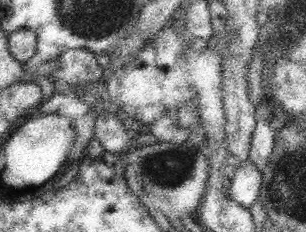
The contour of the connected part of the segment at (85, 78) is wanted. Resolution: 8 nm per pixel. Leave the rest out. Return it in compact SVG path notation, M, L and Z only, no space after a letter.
M82 47L68 49L59 54L57 70L49 77L51 81L63 79L78 90L89 81L98 80L103 67L98 64L94 52Z

